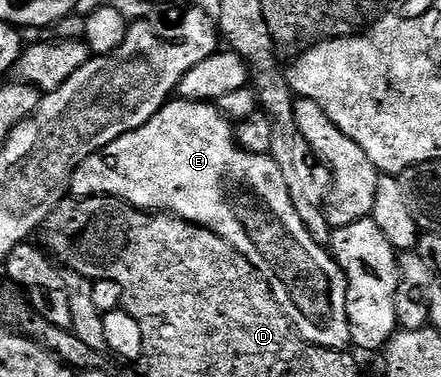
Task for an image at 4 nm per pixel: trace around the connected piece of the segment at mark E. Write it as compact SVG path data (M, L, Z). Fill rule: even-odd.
M186 98L166 102L158 114L147 120L147 124L119 136L119 140L87 156L87 160L83 160L83 164L73 172L69 188L74 198L120 198L138 210L173 214L215 232L261 273L279 308L305 341L324 350L345 352L350 349L345 274L332 253L316 243L299 220L280 166L269 154L252 154L244 150L237 143L234 123L214 103L189 102Z

